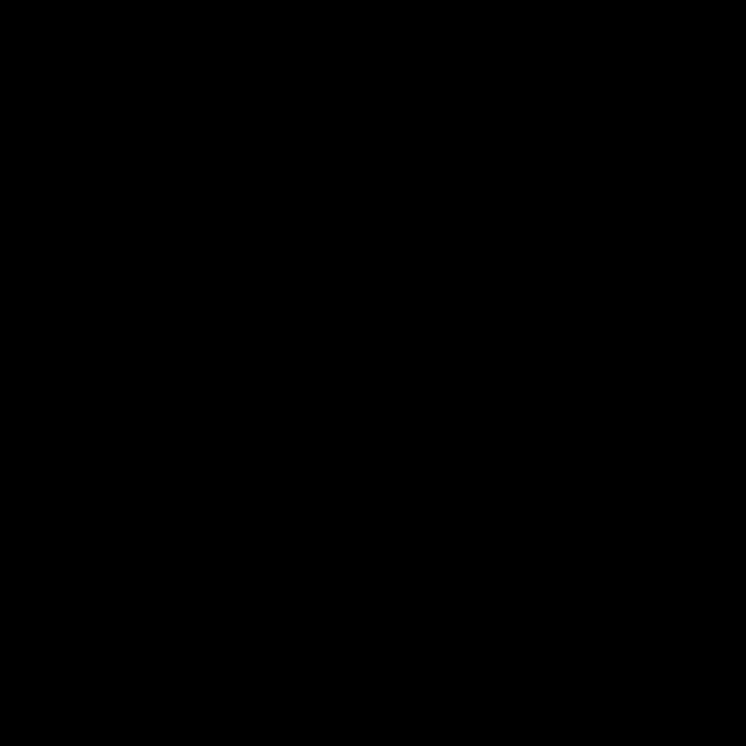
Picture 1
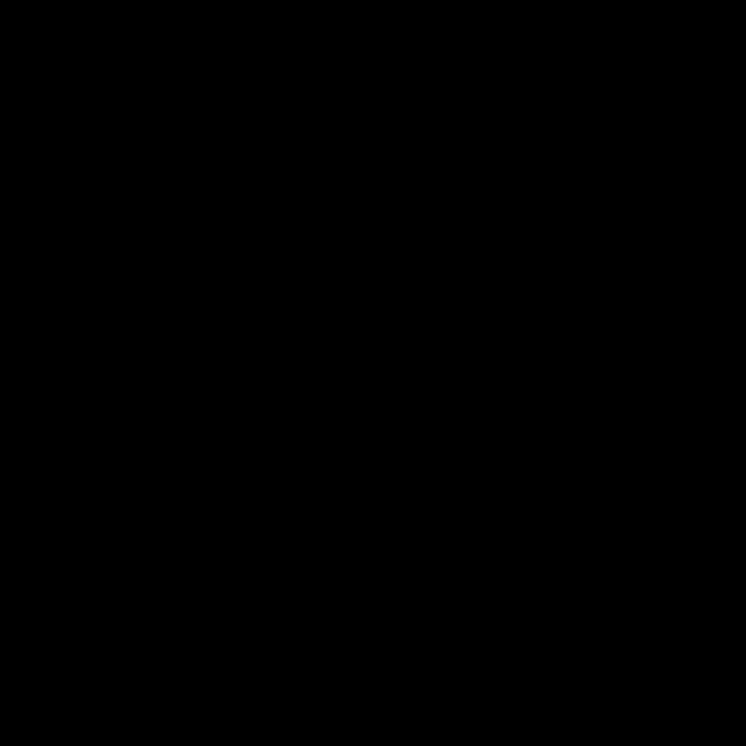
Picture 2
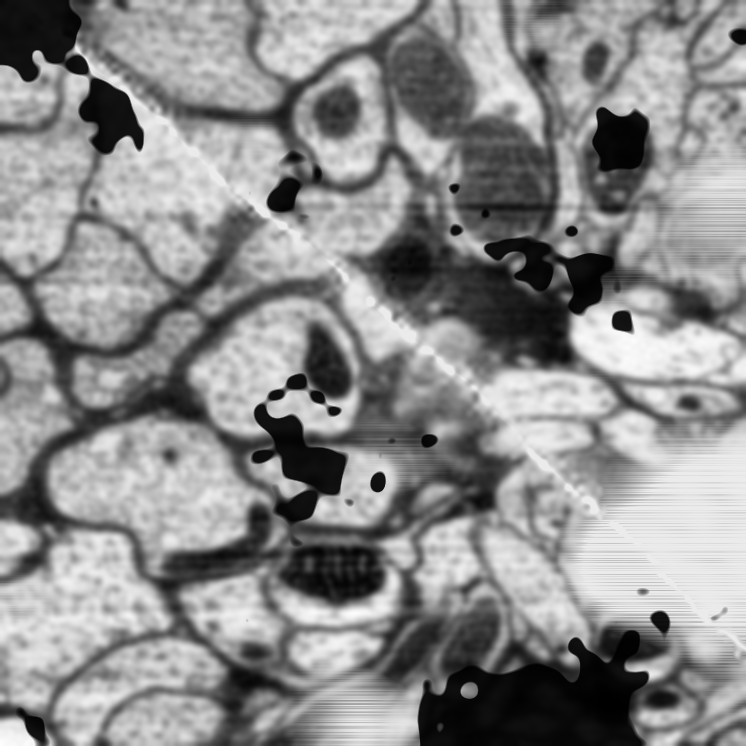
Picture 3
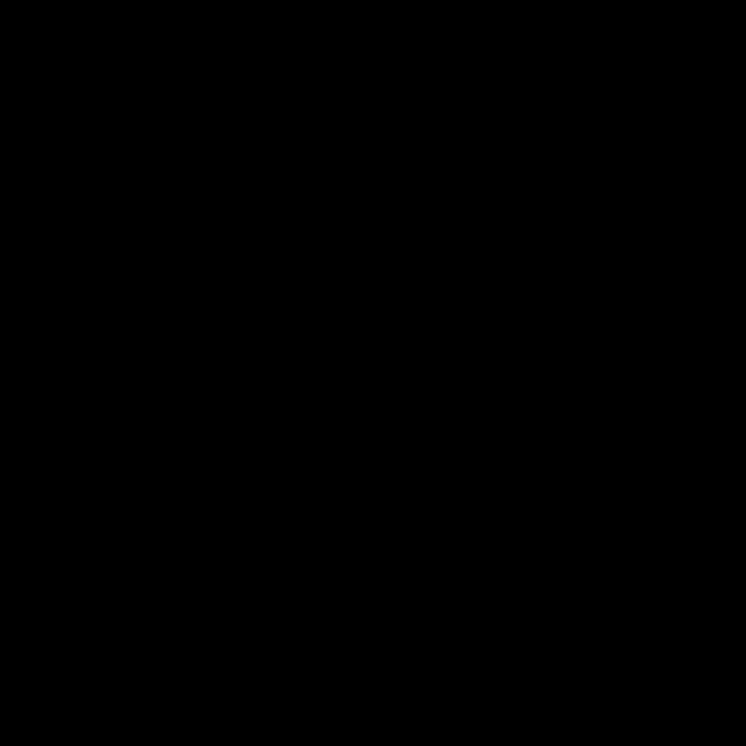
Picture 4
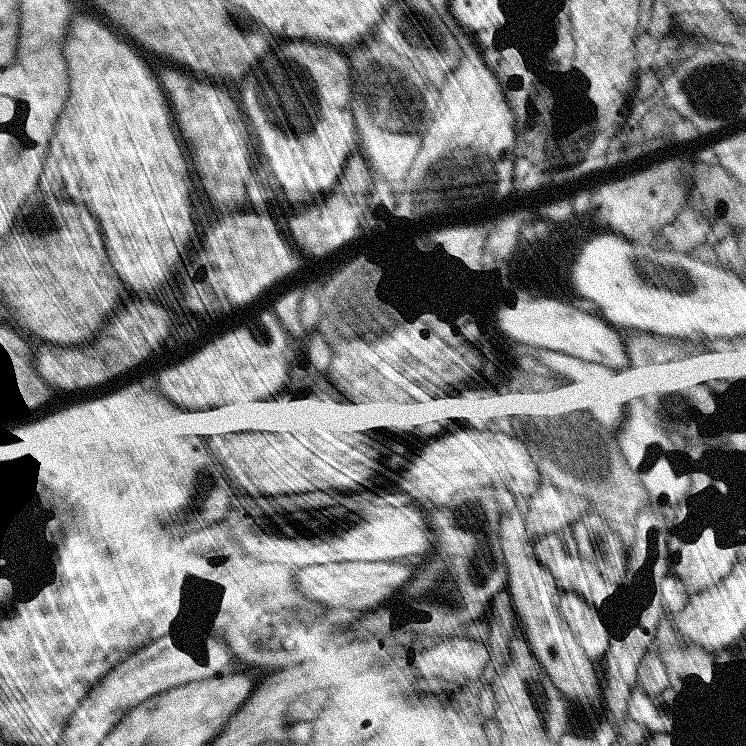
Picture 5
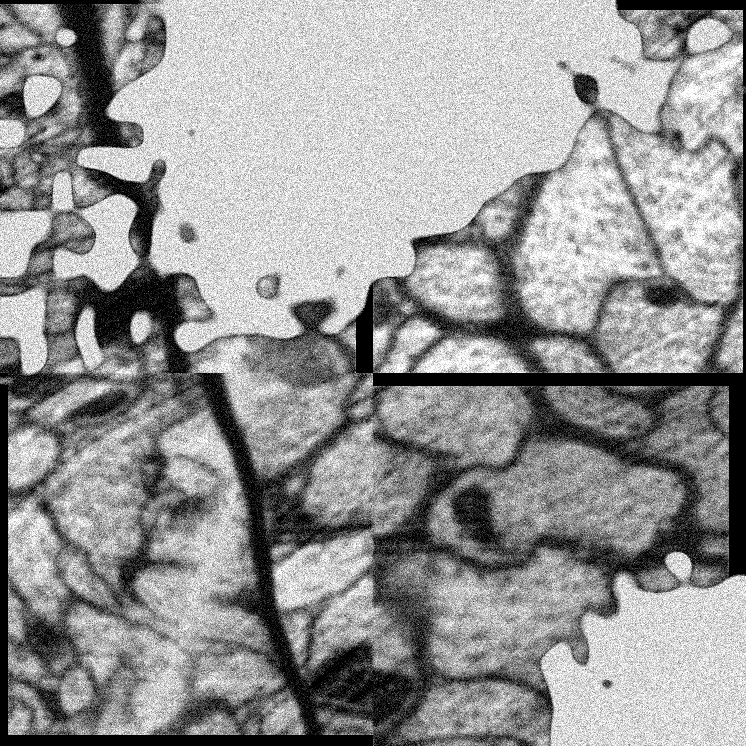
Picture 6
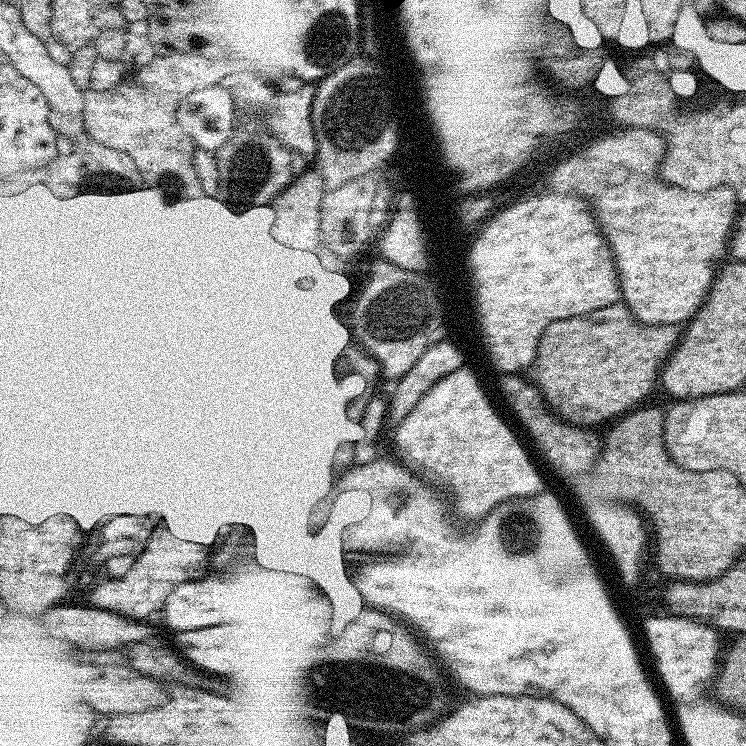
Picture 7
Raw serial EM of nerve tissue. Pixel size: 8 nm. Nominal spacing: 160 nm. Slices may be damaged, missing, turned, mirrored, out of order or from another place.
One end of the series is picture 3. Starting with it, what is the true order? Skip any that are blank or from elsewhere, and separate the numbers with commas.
3, 5, 6, 7

